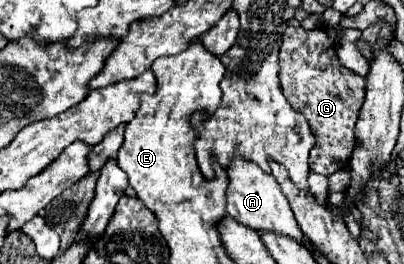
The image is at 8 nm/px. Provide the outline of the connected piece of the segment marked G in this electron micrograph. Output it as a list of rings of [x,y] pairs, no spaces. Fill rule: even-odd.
[[[290,20],[288,28],[284,30],[282,36],[282,46],[280,46],[280,82],[282,82],[282,92],[288,98],[288,102],[294,106],[294,110],[302,112],[306,120],[310,122],[310,128],[316,136],[316,144],[312,146],[312,156],[310,156],[310,170],[322,176],[330,176],[342,168],[348,166],[350,154],[354,148],[354,126],[358,120],[358,112],[364,102],[364,88],[366,80],[348,68],[344,68],[338,58],[336,58],[336,40],[330,38],[330,34],[324,28],[314,28],[314,30],[304,30],[298,20]]]

